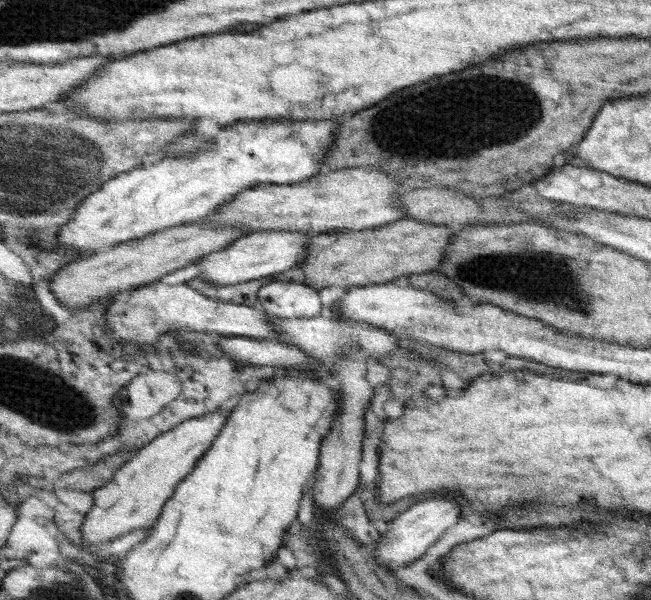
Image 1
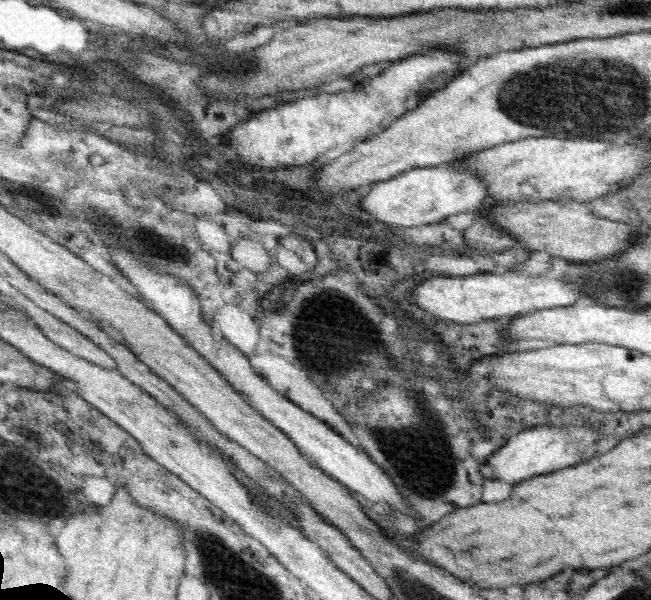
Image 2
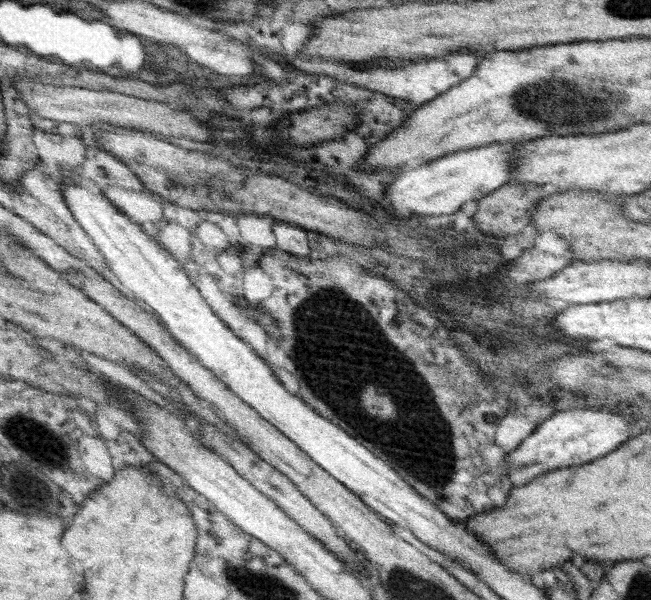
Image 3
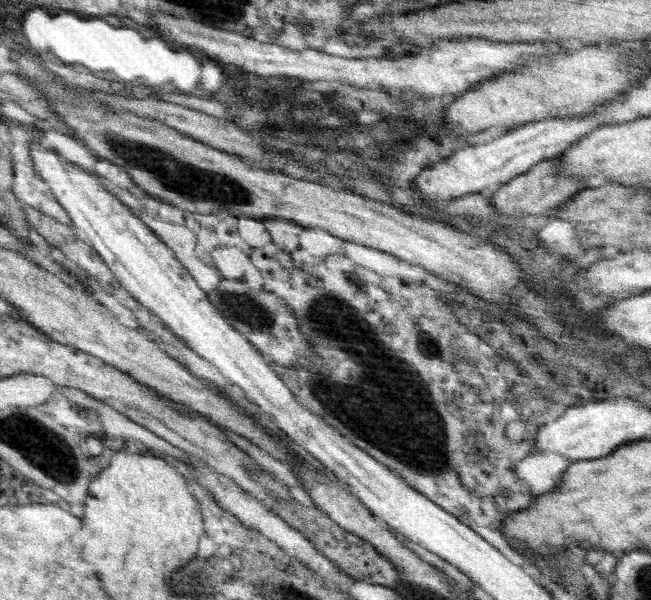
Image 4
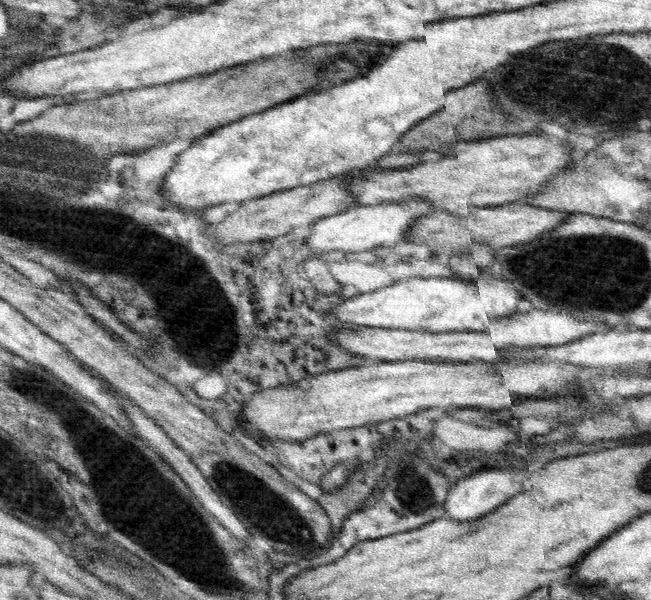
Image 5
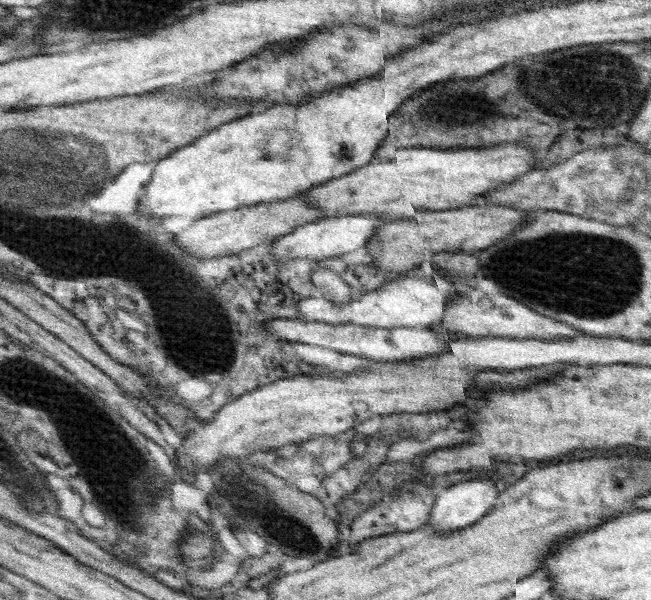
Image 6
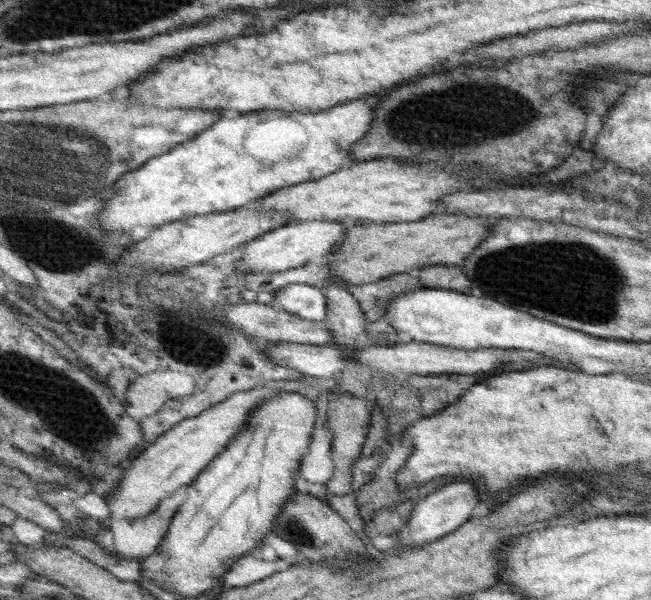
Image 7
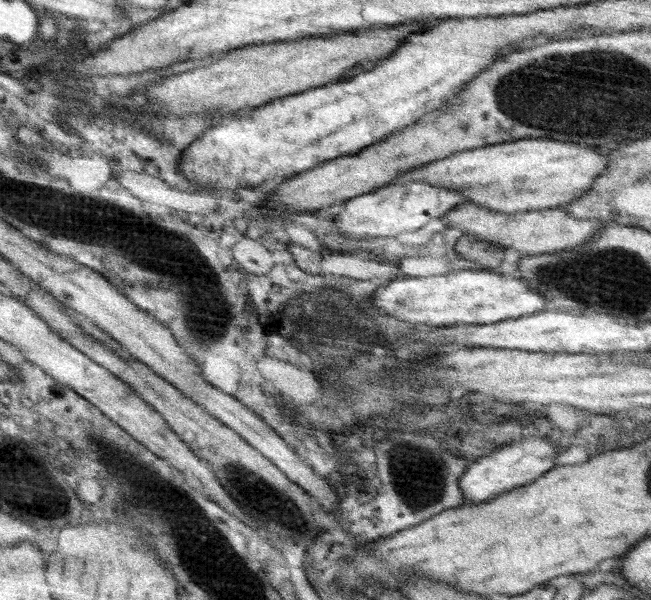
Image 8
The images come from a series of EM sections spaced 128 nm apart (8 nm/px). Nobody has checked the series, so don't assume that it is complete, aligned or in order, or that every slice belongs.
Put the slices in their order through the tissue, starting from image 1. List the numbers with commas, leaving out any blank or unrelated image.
1, 7, 6, 5, 8, 2, 3, 4

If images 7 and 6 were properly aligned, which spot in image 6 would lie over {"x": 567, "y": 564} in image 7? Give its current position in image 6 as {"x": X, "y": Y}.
{"x": 566, "y": 558}

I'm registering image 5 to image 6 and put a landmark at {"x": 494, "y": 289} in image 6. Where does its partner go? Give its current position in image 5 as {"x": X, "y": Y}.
{"x": 494, "y": 288}

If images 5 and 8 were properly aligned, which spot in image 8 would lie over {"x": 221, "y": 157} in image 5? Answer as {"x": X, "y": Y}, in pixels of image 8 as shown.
{"x": 220, "y": 150}

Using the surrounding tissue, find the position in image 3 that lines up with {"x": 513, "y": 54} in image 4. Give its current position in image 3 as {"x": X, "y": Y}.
{"x": 513, "y": 54}

